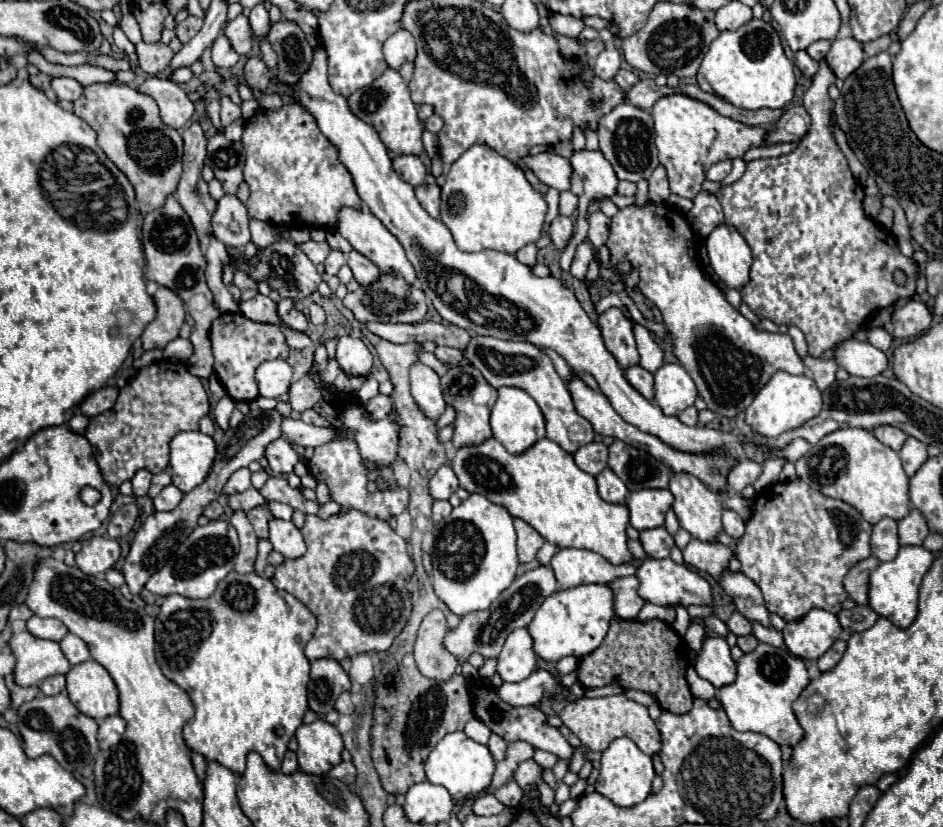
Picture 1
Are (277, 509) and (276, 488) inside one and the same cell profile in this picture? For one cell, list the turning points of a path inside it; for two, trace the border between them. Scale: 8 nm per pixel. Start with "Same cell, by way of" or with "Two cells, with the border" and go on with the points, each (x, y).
Two cells, with the border (265, 502), (273, 500), (279, 501), (291, 505), (295, 510)

